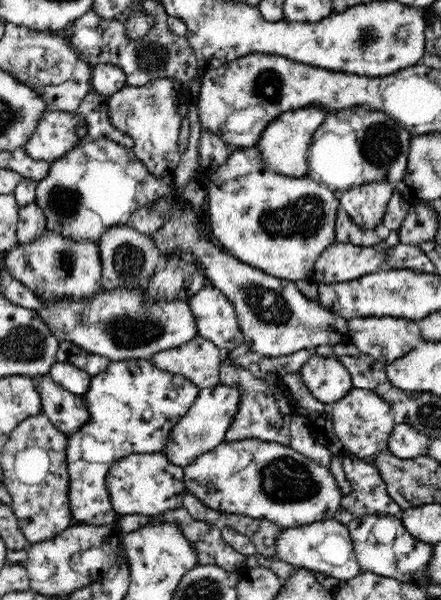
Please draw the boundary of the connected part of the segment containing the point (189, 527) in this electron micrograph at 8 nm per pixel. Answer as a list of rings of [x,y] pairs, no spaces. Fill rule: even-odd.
[[[184,507],[150,519],[156,522],[177,522],[188,536],[188,541],[192,541],[196,547],[198,565],[218,565],[237,573],[246,569],[246,555],[236,552],[223,540],[220,524],[209,525],[194,520]]]

